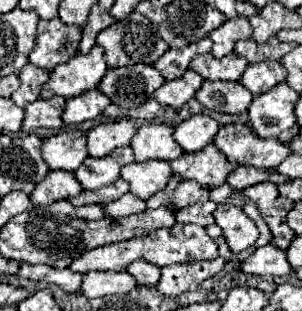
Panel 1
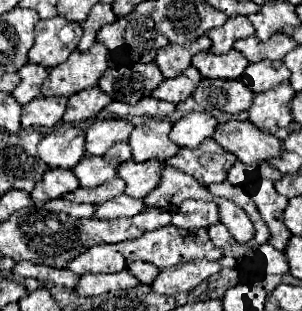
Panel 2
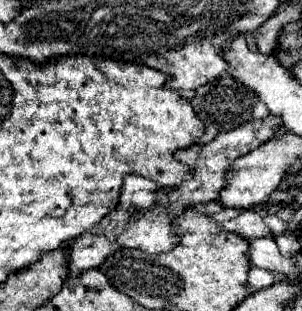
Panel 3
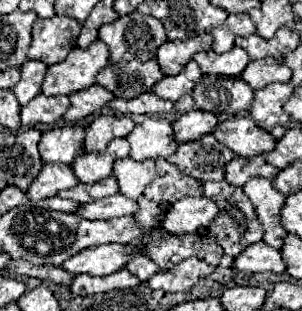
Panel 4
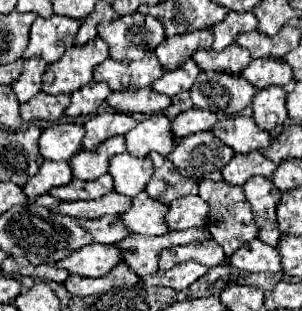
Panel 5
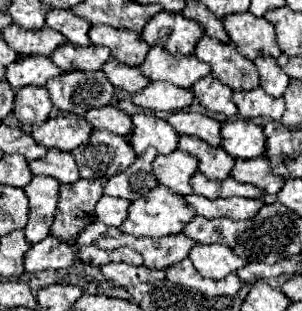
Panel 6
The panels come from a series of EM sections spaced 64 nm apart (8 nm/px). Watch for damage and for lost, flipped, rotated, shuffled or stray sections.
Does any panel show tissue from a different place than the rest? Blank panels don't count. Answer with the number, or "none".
3

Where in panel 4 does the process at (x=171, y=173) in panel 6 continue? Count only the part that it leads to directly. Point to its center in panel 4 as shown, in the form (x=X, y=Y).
(x=133, y=176)

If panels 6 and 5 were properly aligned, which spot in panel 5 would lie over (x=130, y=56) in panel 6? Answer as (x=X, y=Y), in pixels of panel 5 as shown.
(x=171, y=56)

